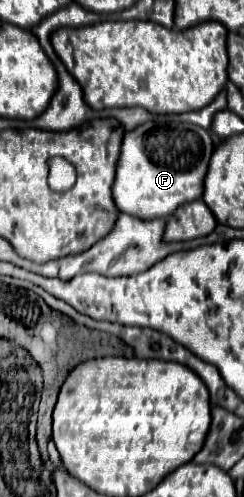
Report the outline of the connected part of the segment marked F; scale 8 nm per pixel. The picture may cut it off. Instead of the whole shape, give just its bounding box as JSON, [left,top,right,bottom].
[115,122,215,218]

